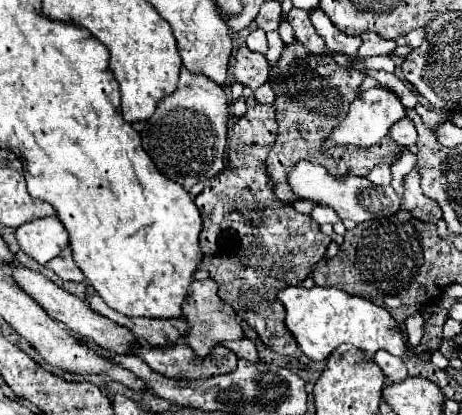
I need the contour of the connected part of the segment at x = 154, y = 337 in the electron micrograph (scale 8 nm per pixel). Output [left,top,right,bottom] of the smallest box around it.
[87,293,187,347]

